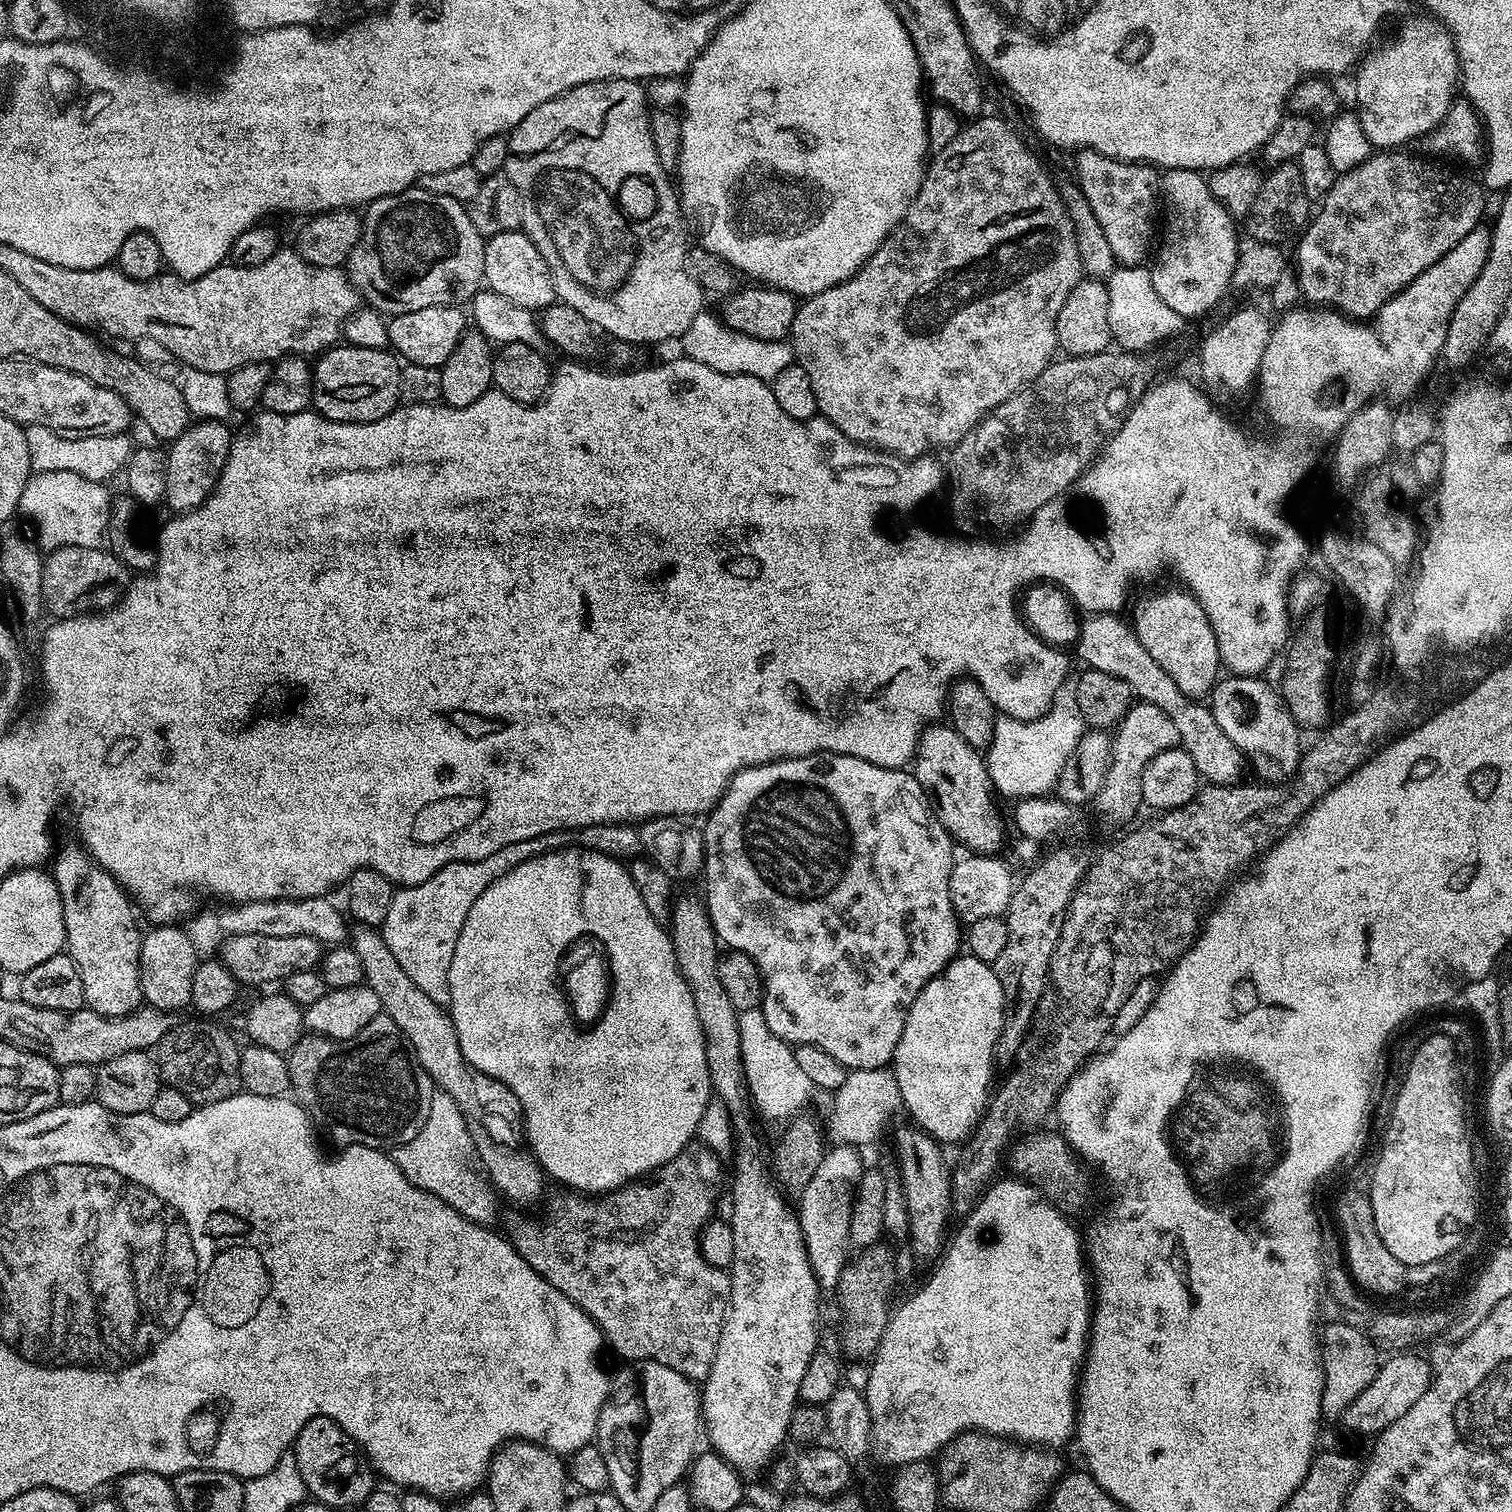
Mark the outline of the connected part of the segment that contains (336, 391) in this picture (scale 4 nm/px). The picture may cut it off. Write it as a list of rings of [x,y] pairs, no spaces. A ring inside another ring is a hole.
[[[349,343],[340,347],[327,349],[312,368],[311,407],[327,420],[343,424],[369,424],[393,412],[402,400],[401,361],[383,348],[359,348]]]

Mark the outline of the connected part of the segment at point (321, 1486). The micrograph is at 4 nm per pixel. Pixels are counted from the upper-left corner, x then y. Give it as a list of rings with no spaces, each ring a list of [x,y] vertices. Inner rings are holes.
[[[315,1416],[302,1426],[294,1445],[298,1471],[305,1484],[307,1495],[315,1503],[325,1504],[334,1510],[359,1509],[377,1487],[377,1473],[343,1430],[330,1418]]]

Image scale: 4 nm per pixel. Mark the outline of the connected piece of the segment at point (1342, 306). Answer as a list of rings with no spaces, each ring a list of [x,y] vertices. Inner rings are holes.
[[[1380,150],[1371,155],[1368,160],[1362,162],[1358,167],[1350,169],[1348,172],[1341,172],[1337,175],[1334,186],[1326,195],[1320,208],[1315,209],[1314,215],[1309,219],[1304,231],[1299,235],[1296,246],[1296,265],[1294,271],[1296,280],[1300,283],[1300,295],[1309,305],[1319,306],[1324,310],[1335,310],[1344,313],[1346,316],[1353,318],[1372,318],[1380,311],[1387,300],[1393,300],[1394,297],[1401,292],[1406,286],[1410,286],[1410,282],[1414,282],[1414,278],[1418,278],[1418,274],[1422,274],[1426,270],[1430,270],[1430,266],[1434,266],[1434,262],[1438,262],[1438,258],[1442,258],[1450,250],[1454,250],[1454,246],[1458,246],[1458,242],[1462,242],[1462,238],[1466,238],[1466,234],[1470,234],[1470,230],[1481,227],[1484,216],[1484,195],[1485,189],[1479,183],[1471,184],[1468,180],[1459,180],[1456,176],[1451,176],[1448,172],[1443,172],[1440,168],[1435,168],[1428,160],[1419,160],[1416,156],[1407,156],[1404,150]]]

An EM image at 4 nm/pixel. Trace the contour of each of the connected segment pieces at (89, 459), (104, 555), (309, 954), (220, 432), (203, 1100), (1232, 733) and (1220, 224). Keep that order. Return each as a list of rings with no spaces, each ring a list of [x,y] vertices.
[[[29,424],[24,428],[26,450],[30,450],[33,473],[46,471],[73,471],[82,479],[108,482],[127,464],[134,451],[134,444],[127,435],[94,436],[91,434],[61,434],[41,424]]]
[[[62,544],[53,547],[43,557],[42,590],[40,599],[45,609],[53,612],[53,617],[67,618],[103,610],[115,605],[125,591],[130,580],[129,569],[125,568],[120,557],[103,547],[87,548],[76,544]]]
[[[266,934],[229,935],[220,948],[219,959],[230,970],[237,985],[284,982],[297,971],[310,971],[320,963],[322,945],[312,937],[267,937]]]
[[[197,419],[189,423],[187,430],[171,441],[166,448],[166,490],[163,503],[169,504],[176,514],[192,511],[203,504],[204,499],[216,488],[218,478],[228,461],[234,432],[227,428],[223,420]]]
[[[204,1022],[208,1024],[184,1024],[177,1023],[171,1028],[162,1039],[156,1044],[154,1049],[154,1060],[158,1065],[158,1071],[165,1085],[182,1090],[186,1098],[194,1106],[202,1104],[213,1104],[222,1102],[226,1098],[236,1095],[241,1091],[240,1082],[240,1048],[236,1040],[230,1033],[222,1028],[218,1028],[214,1022]]]
[[[1225,675],[1217,679],[1215,688],[1210,693],[1210,707],[1214,722],[1222,728],[1222,734],[1245,757],[1261,760],[1268,764],[1269,781],[1288,782],[1299,773],[1302,759],[1300,748],[1301,729],[1293,716],[1281,712],[1277,701],[1281,698],[1279,691],[1272,688],[1260,676]]]
[[[1169,168],[1161,173],[1166,224],[1156,264],[1151,267],[1154,288],[1169,308],[1190,319],[1210,311],[1228,291],[1242,250],[1235,217],[1210,192],[1207,179],[1195,169]]]

